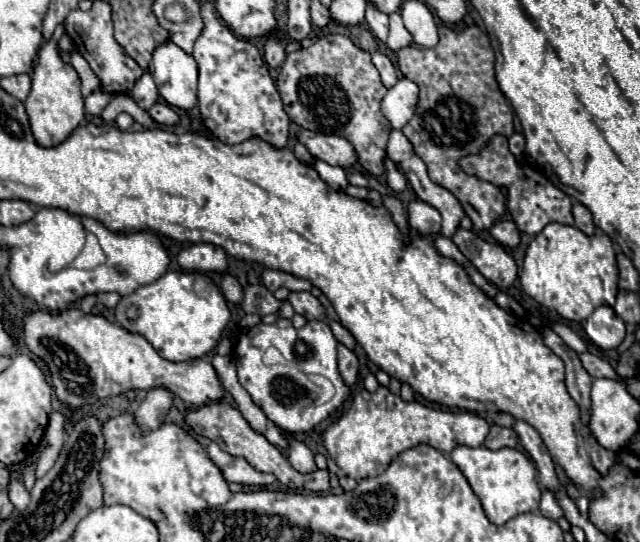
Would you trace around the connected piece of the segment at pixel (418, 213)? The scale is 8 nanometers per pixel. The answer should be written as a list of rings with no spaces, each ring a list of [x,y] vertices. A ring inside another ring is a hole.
[[[420,199],[408,205],[408,223],[424,237],[434,237],[440,233],[440,213]]]

